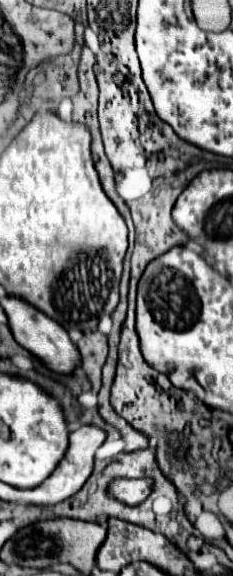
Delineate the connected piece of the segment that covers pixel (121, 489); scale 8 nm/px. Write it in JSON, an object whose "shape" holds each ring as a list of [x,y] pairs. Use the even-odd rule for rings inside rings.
{"shape":[[[147,478],[139,480],[115,480],[111,482],[111,496],[123,500],[125,504],[141,504],[151,494],[153,482]]]}

